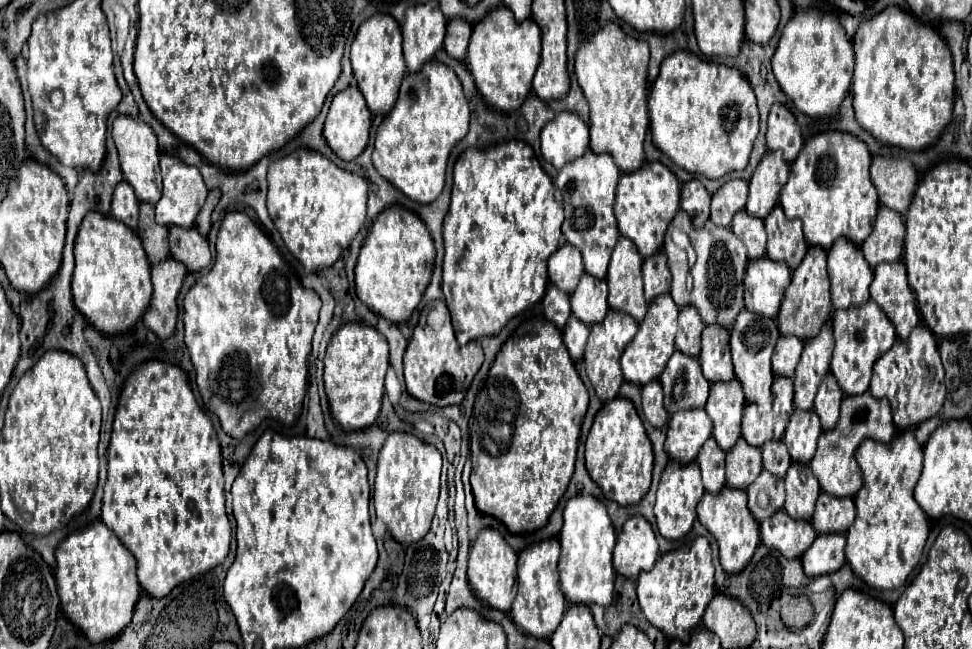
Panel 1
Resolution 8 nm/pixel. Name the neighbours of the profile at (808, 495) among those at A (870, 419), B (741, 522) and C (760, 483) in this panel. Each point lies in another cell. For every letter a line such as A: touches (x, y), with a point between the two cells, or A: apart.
A: touches (815, 477)
B: apart
C: touches (785, 493)

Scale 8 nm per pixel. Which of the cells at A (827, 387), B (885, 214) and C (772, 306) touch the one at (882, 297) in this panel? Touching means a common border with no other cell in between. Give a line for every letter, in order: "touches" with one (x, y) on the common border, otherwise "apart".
A: apart
B: touches (887, 261)
C: apart

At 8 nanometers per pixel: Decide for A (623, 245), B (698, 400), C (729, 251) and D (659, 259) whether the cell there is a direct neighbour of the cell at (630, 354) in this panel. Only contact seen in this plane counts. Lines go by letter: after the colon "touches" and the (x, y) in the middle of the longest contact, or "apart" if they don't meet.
A: touches (645, 314)
B: touches (665, 365)
C: touches (674, 301)
D: touches (658, 296)

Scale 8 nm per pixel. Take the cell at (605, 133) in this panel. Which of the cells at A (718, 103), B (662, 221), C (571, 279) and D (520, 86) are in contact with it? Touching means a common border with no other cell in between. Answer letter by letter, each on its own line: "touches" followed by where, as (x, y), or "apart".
A: touches (647, 107)
B: touches (635, 170)
C: apart
D: apart

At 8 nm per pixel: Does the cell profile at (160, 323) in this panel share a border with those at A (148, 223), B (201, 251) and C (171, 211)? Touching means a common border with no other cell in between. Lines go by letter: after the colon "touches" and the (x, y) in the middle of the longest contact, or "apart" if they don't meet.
A: touches (161, 260)
B: touches (180, 262)
C: apart

